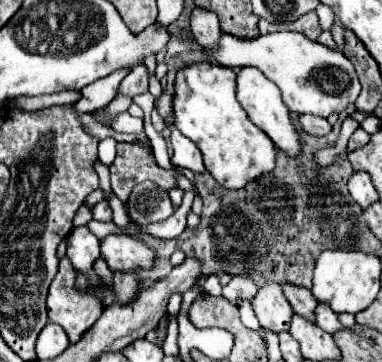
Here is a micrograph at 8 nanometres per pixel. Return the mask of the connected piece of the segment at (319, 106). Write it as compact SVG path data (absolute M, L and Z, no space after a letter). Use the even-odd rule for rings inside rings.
M279 31L269 35L259 35L255 39L241 39L229 33L221 33L213 47L201 47L203 53L213 57L219 65L225 67L257 67L267 79L271 79L283 97L283 103L293 113L309 113L319 117L329 117L331 113L341 113L353 105L361 93L359 79L355 75L353 63L339 51L329 49L317 41L311 41L303 33ZM325 71L333 71L333 79L339 83L341 93L325 93L323 81L329 79Z

